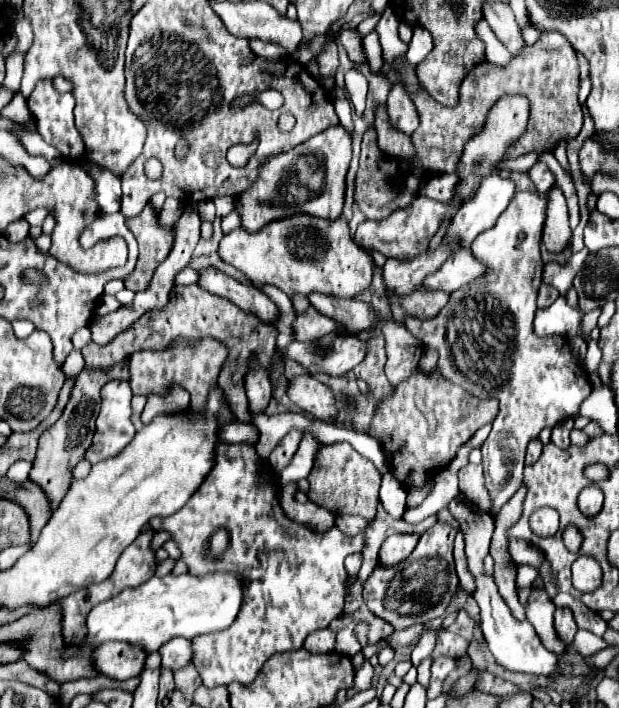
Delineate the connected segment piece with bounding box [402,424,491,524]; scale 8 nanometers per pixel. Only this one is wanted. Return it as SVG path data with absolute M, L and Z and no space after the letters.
M485 424L485 426L481 426L481 430L477 430L477 434L473 434L473 440L469 440L457 452L457 458L451 462L446 470L435 475L435 485L431 494L419 506L406 509L402 516L403 520L417 524L448 506L449 502L460 492L457 475L459 468L467 465L471 450L481 448L481 444L489 436L489 432L491 432L491 424Z

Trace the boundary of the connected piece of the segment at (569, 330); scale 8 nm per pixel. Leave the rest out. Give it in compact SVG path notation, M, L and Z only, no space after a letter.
M559 296L549 308L537 310L535 332L539 336L561 334L563 338L575 338L575 336L583 338L581 318L583 318L583 314L577 312L575 308L567 306L565 296Z

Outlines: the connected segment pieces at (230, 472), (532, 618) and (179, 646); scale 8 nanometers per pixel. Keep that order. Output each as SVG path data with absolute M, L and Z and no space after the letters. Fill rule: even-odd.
M219 444L213 472L207 474L205 482L197 488L197 494L193 494L193 498L189 498L189 502L177 514L173 514L173 518L159 518L159 530L169 532L171 538L177 542L181 550L181 560L187 564L189 574L205 576L213 570L221 570L235 572L241 574L241 578L245 578L245 602L241 604L239 616L233 622L233 626L217 634L203 634L191 638L193 664L207 688L231 682L247 686L255 680L261 666L273 654L299 650L303 648L303 642L311 632L327 628L329 622L337 618L343 608L347 578L343 560L351 552L359 552L361 548L365 548L363 532L347 536L337 526L333 526L327 532L315 532L309 526L289 520L283 508L279 508L277 494L277 482L273 480L273 484L269 484L261 478L261 462L255 446ZM221 534L227 536L227 542L219 548L217 538Z
M543 588L539 590L531 590L531 596L529 596L529 604L525 606L527 610L527 620L533 624L535 632L539 634L541 642L557 652L559 656L563 654L565 650L565 642L561 642L557 638L557 632L553 628L553 612L555 612L555 604L549 600L549 596L545 594Z
M171 638L169 642L165 642L165 646L161 646L159 654L163 658L165 668L171 668L171 670L181 668L187 662L191 662L189 640L187 638Z

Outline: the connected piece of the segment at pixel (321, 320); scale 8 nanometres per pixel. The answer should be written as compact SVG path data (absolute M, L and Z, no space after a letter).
M309 308L307 314L297 316L293 330L295 330L297 340L311 340L311 338L319 338L323 334L337 330L337 324L327 316L321 316L317 310Z

